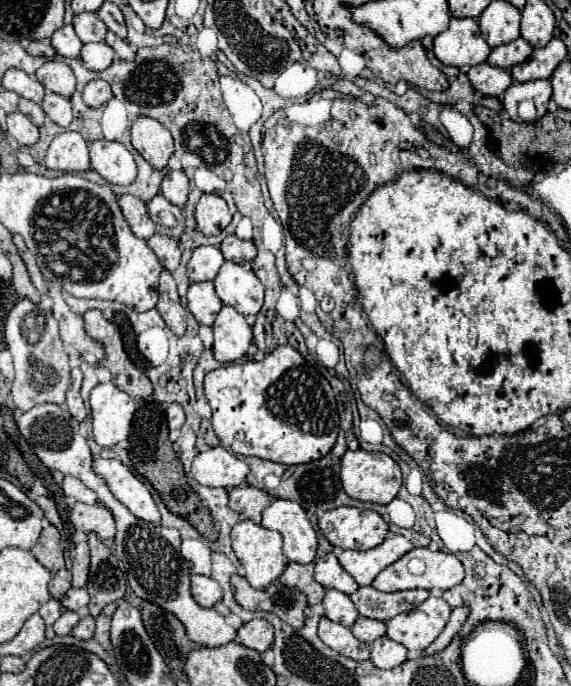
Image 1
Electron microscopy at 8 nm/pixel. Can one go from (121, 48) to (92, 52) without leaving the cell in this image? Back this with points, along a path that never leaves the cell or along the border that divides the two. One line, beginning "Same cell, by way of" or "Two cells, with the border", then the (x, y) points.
Two cells, with the border (105, 40), (113, 48), (113, 51), (116, 53), (117, 59)

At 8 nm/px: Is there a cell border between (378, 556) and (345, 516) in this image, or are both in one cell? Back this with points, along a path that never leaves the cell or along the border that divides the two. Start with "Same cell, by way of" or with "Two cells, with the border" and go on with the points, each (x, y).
Two cells, with the border (337, 550), (356, 549), (366, 551), (373, 549), (373, 547), (380, 545), (385, 540), (388, 532), (390, 532)

